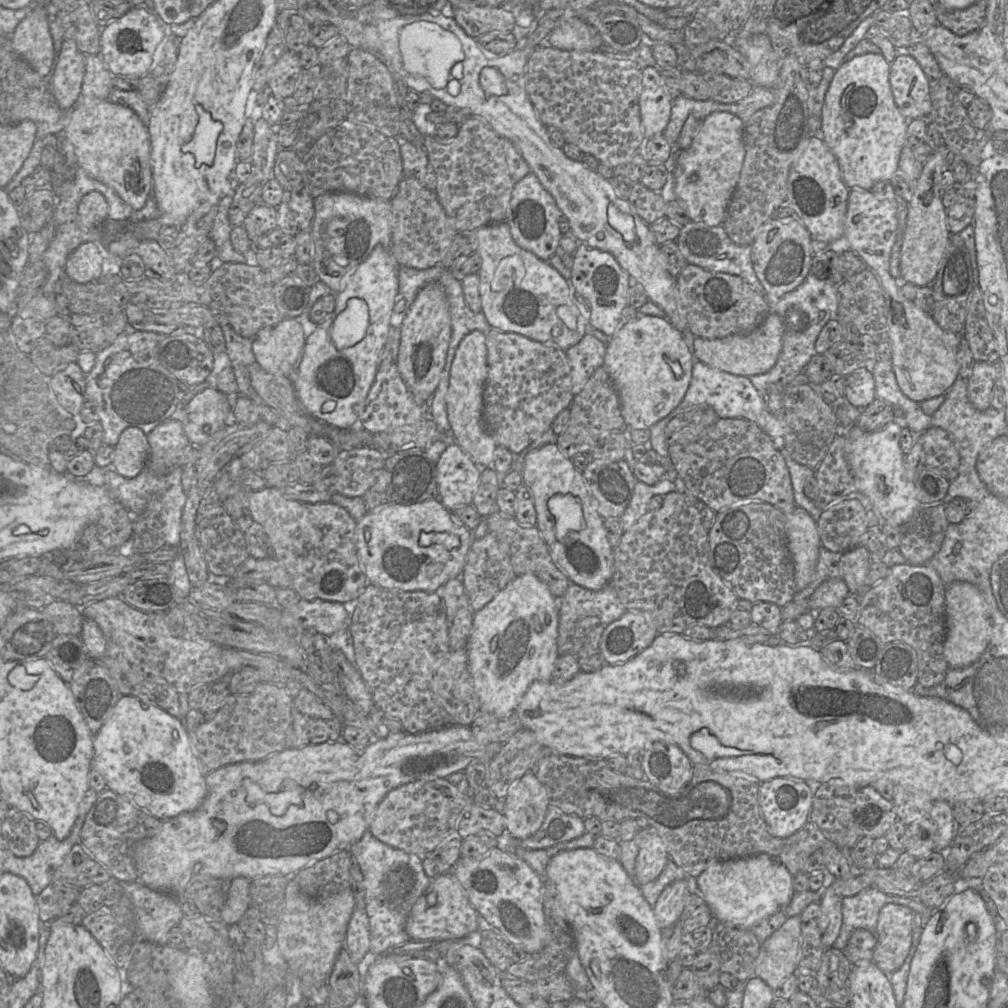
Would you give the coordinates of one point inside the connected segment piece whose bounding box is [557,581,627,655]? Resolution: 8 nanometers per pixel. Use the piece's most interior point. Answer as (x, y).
(578, 602)

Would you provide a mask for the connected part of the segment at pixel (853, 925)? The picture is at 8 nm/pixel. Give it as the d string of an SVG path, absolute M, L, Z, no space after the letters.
M869 886L860 893L842 898L842 925L839 935L831 948L844 951L851 934L857 929L875 932L881 908L889 903L900 904L913 912L923 912L922 924L925 925L933 913L919 897L901 897L885 894Z

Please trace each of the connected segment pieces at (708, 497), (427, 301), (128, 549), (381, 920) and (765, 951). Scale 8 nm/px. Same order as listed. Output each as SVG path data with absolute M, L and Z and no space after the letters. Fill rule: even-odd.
M719 418L696 442L671 444L668 451L678 476L715 512L752 501L770 503L785 515L796 506L786 461L772 439L752 421Z
M429 283L418 292L405 312L400 331L398 370L416 403L428 405L439 384L452 333L449 303L439 284Z
M146 467L134 478L120 475L114 468L104 472L104 483L114 499L133 516L133 534L119 549L122 555L146 554L164 546L179 547L181 518L186 502L182 486L182 467L166 475L157 475Z
M369 831L348 850L359 865L365 891L365 912L370 925L370 950L377 956L387 954L411 938L405 931L406 921L415 901L425 892L430 879L422 867L422 859L414 854L390 847Z
M795 915L762 943L753 973L775 990L788 976L798 973L800 955L801 920Z

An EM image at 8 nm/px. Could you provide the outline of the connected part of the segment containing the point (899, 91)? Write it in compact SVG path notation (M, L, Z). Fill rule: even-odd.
M899 54L890 64L890 86L894 101L905 119L923 118L932 113L928 78L910 54Z

